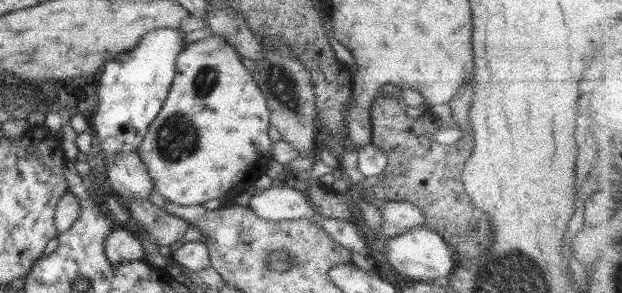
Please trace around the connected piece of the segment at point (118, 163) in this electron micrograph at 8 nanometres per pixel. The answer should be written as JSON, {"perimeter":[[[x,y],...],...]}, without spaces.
{"perimeter":[[[138,153],[117,155],[106,167],[103,170],[107,171],[107,179],[115,192],[128,200],[147,199],[151,202],[149,195],[154,190],[154,182]]]}

